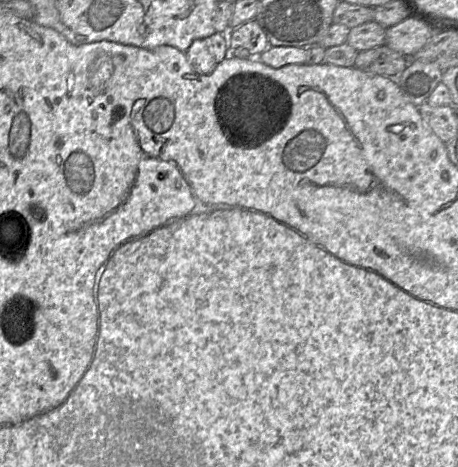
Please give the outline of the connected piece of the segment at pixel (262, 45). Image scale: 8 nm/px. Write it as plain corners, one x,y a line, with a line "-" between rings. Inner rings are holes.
255,19
230,31
229,56
235,58
256,58
268,47
268,38

